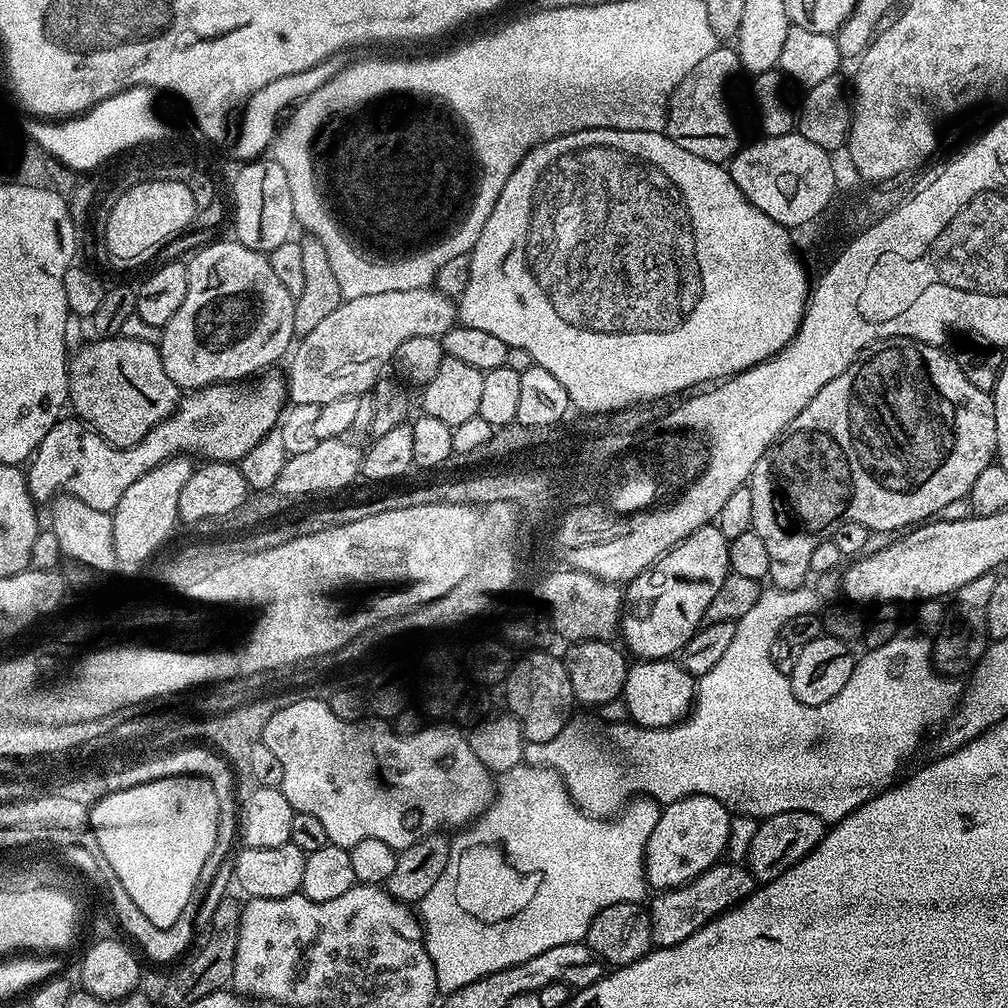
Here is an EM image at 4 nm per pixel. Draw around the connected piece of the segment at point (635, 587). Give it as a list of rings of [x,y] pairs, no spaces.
[[[715,523],[706,524],[627,585],[618,632],[624,635],[623,647],[632,651],[637,661],[675,657],[675,652],[679,653],[705,623],[706,606],[710,606],[718,586],[730,575],[728,541]]]

